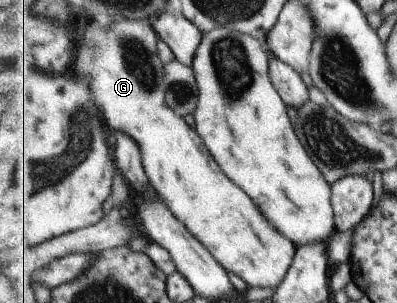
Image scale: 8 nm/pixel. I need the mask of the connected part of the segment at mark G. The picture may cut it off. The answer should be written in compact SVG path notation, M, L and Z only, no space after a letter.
M119 17L106 26L101 26L92 20L83 30L85 34L81 34L83 40L77 52L75 70L79 74L91 76L91 98L105 117L105 124L109 130L127 134L133 138L135 144L139 144L147 176L158 196L172 208L173 214L192 231L193 236L199 238L205 248L213 253L217 262L242 279L248 287L278 287L288 275L299 249L289 238L279 234L263 218L253 200L235 182L229 180L229 176L211 156L212 152L207 150L208 145L200 137L196 127L191 128L185 122L185 118L169 106L165 65L157 54L157 42L160 37L151 21Z

